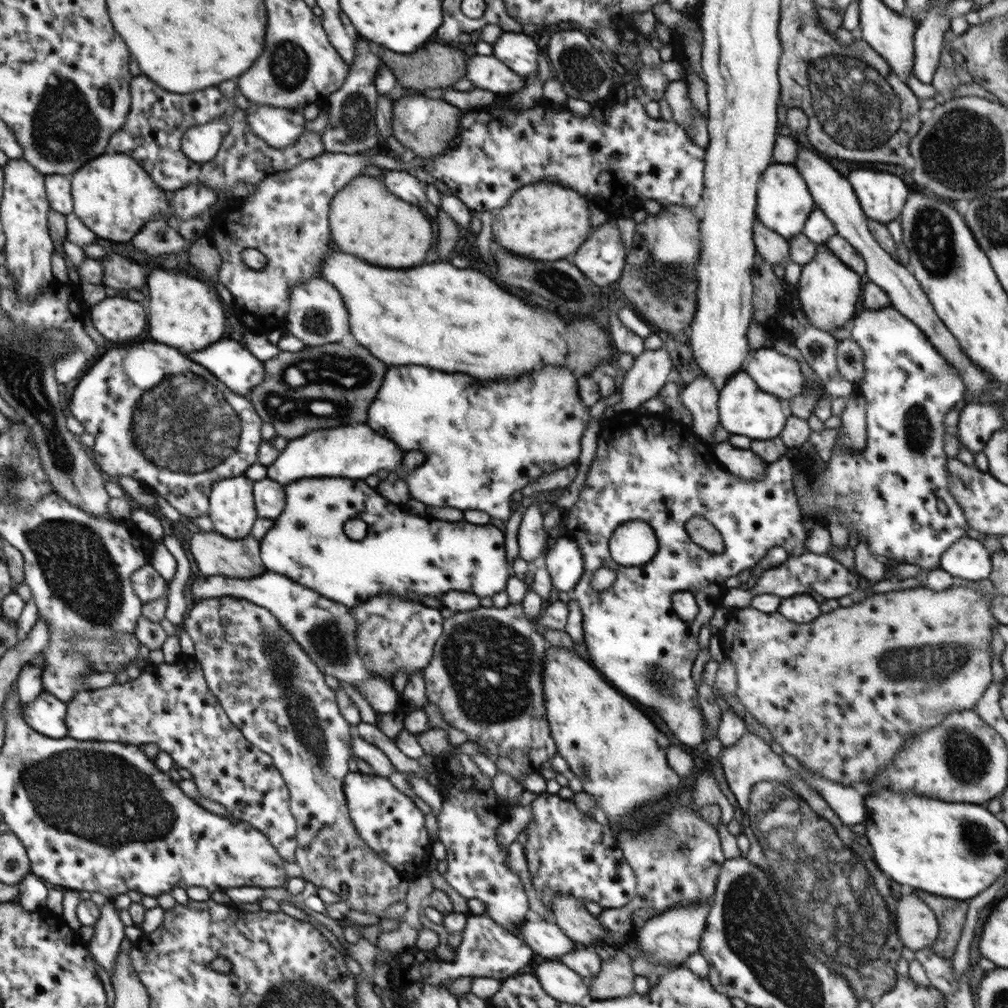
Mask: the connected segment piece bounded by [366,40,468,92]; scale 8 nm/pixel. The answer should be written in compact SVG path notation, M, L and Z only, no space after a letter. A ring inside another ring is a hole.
M366 40L372 48L372 51L382 59L382 62L393 72L395 80L398 82L400 88L414 87L417 92L424 91L429 92L434 89L446 89L452 87L453 84L458 82L460 77L464 77L467 71L468 56L465 53L454 54L446 47L440 46L438 50L430 52L430 54L424 54L424 52L418 52L414 58L412 54L400 54L396 52L390 52L378 44L372 44L370 40Z

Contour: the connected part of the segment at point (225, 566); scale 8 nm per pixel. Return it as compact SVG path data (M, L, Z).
M215 531L192 534L188 542L190 552L197 562L199 571L204 576L224 576L235 579L246 579L264 574L266 568L260 554L260 544L254 537L246 540L230 540Z

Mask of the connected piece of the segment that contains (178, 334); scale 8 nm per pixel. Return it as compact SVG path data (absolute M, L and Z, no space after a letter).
M160 267L151 271L147 284L150 292L150 338L156 342L172 344L182 354L188 354L205 350L224 336L226 314L222 310L222 302L206 282Z

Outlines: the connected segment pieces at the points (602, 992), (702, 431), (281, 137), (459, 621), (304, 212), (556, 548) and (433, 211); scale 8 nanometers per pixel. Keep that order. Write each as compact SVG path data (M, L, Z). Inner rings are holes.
M618 951L616 957L603 961L601 971L589 987L589 1001L622 998L635 992L637 975L629 957Z
M707 376L696 377L691 383L681 386L679 398L694 419L692 433L712 446L710 442L720 426L719 392L712 380Z
M251 102L245 115L251 131L272 148L293 145L305 131L306 119L299 110Z
M521 602L515 604L510 603L504 608L480 606L476 610L469 610L468 612L454 612L451 617L443 620L443 633L435 642L432 658L422 674L425 680L427 699L432 704L438 706L445 722L450 724L450 726L454 726L454 728L458 728L458 730L462 730L468 736L468 742L475 742L479 746L479 752L494 761L497 770L502 770L502 772L510 774L514 780L521 784L523 782L523 776L539 771L542 768L542 763L551 759L557 753L554 739L551 736L549 722L547 721L543 691L542 671L545 668L543 662L545 662L547 643L542 633L536 630L535 624L529 621L529 618L524 614Z
M322 153L318 156L300 161L291 169L275 172L264 177L250 196L241 200L233 210L224 214L234 214L238 217L238 226L244 226L244 240L236 234L225 234L225 239L213 240L213 245L219 250L222 262L216 279L233 296L235 314L246 330L257 334L267 335L270 331L282 327L291 305L291 290L311 278L321 276L321 270L326 255L331 250L331 230L329 227L329 208L333 197L341 192L346 184L360 175L360 172L370 165L370 156L363 154ZM257 248L266 257L266 265L259 269L252 269L242 261L242 250Z
M567 535L556 541L546 553L546 570L550 574L553 588L571 593L585 571L584 557L578 543L570 540Z
M386 170L380 179L384 183L384 186L386 186L394 196L398 196L400 200L406 200L406 202L424 206L428 214L436 216L439 210L427 200L426 184L419 181L418 178L411 175L410 172Z

